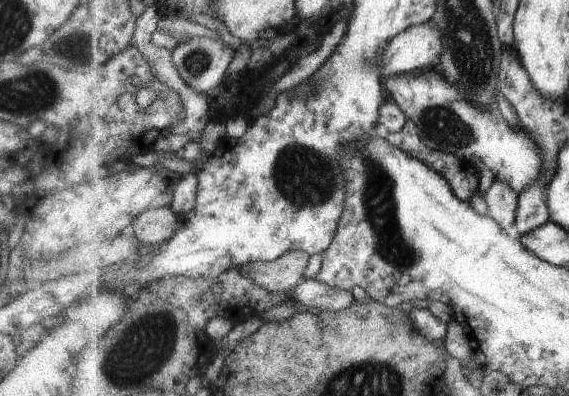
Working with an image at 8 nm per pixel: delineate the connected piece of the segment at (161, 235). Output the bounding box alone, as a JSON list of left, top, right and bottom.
[129,207,179,245]

